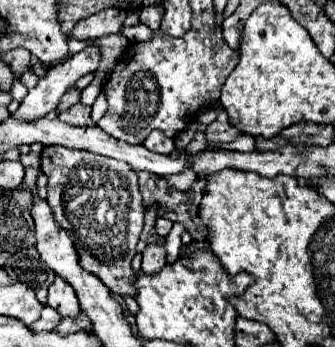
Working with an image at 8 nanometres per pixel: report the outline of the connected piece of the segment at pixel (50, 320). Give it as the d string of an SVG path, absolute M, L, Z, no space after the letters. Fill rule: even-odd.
M46 305L44 309L42 309L42 317L32 325L32 329L36 329L36 331L44 331L44 329L56 329L58 325L60 325L60 315L56 313L56 309L52 309L50 305Z

